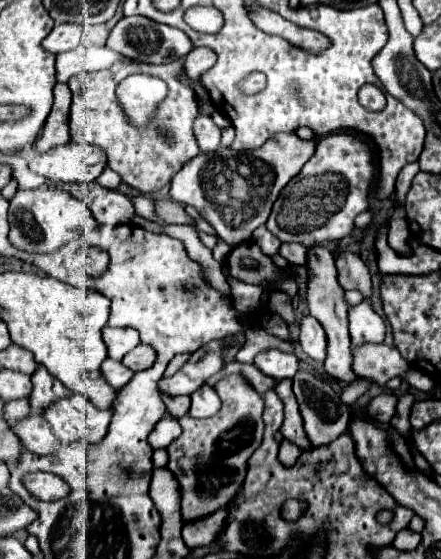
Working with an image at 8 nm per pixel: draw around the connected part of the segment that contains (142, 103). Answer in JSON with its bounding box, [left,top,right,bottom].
[116,75,168,127]

